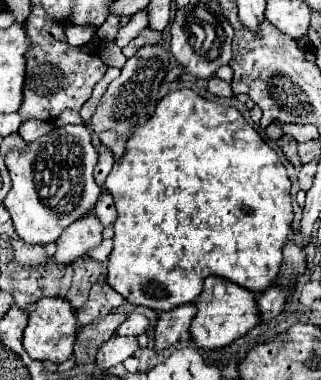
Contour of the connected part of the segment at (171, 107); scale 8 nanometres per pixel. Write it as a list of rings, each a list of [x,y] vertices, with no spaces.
[[[192,89],[170,91],[156,105],[152,117],[142,127],[138,127],[132,133],[132,137],[128,139],[126,153],[122,155],[122,159],[116,161],[114,169],[110,171],[110,175],[106,179],[106,187],[112,193],[112,199],[114,199],[114,205],[118,211],[118,217],[114,221],[114,249],[108,257],[108,285],[112,289],[116,289],[132,305],[144,305],[144,307],[150,307],[160,313],[160,311],[174,309],[182,303],[192,303],[200,295],[200,291],[204,287],[204,279],[208,275],[224,277],[224,279],[234,281],[254,293],[266,291],[272,285],[272,281],[276,279],[280,261],[282,261],[282,247],[288,241],[288,229],[294,219],[292,201],[290,201],[290,179],[288,179],[286,167],[280,163],[276,151],[262,141],[262,137],[252,129],[252,125],[240,115],[238,109],[216,103],[216,101],[208,101],[208,99],[200,97],[198,93],[194,93]]]

